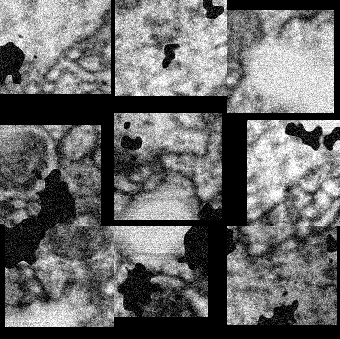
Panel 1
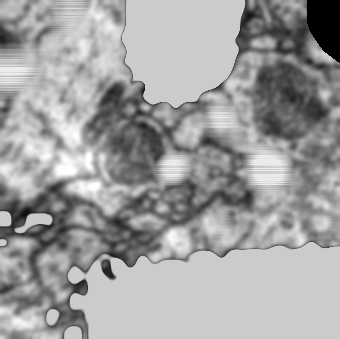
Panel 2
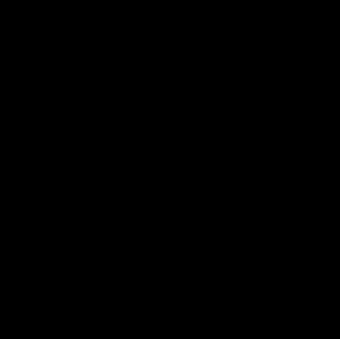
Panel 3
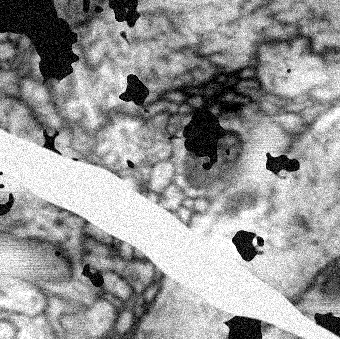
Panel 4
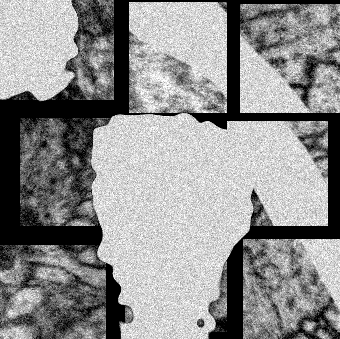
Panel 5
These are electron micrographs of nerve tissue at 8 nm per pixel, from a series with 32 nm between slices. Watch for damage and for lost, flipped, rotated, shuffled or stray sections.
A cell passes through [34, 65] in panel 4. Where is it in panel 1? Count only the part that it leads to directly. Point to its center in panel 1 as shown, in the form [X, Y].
[312, 182]

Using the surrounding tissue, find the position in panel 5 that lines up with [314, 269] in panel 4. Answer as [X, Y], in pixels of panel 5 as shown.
[271, 336]

